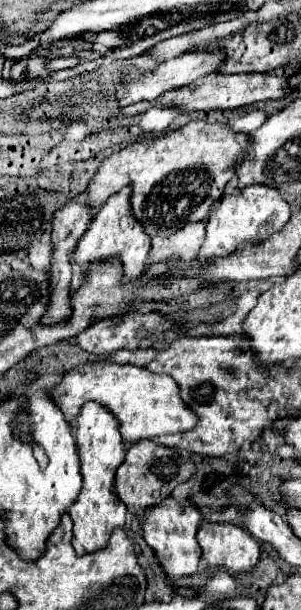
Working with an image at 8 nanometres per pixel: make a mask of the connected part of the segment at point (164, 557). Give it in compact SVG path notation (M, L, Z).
M168 497L162 505L148 507L148 511L144 513L144 523L142 523L144 541L154 551L158 565L162 567L162 571L170 581L176 581L180 577L190 577L198 569L198 561L202 555L196 541L200 519L202 515L194 505L190 505L188 501L178 503L172 497Z

